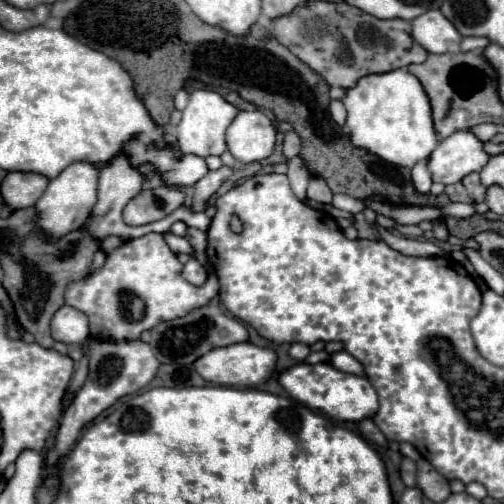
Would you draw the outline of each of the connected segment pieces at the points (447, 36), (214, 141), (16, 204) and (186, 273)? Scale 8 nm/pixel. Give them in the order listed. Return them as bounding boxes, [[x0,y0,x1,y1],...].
[[413,10,461,54],[177,90,237,156],[1,172,49,210],[183,258,207,286]]

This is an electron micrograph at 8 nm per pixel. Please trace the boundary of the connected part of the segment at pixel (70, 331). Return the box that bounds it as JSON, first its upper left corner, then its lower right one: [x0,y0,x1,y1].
[51,306,89,344]

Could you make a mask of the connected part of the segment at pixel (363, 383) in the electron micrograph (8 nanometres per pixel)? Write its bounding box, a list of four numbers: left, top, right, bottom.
[279,362,377,422]

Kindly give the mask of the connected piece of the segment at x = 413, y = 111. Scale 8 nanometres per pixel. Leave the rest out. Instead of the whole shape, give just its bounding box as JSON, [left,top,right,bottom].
[343,68,437,168]

